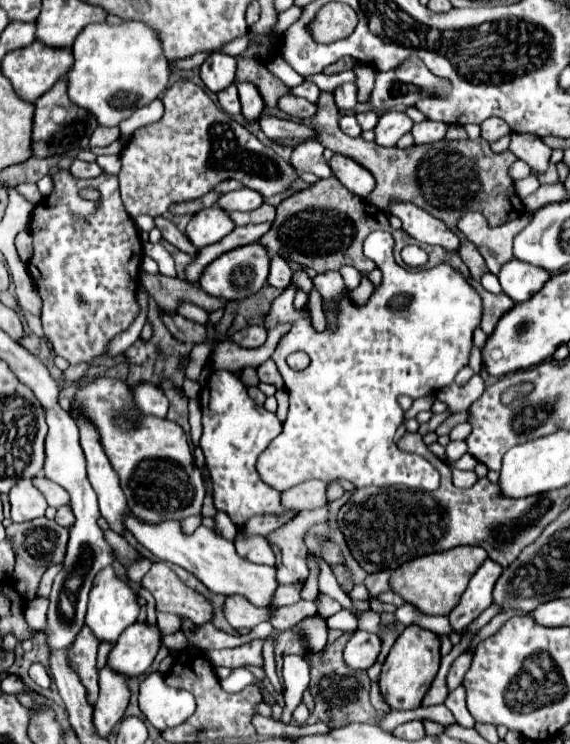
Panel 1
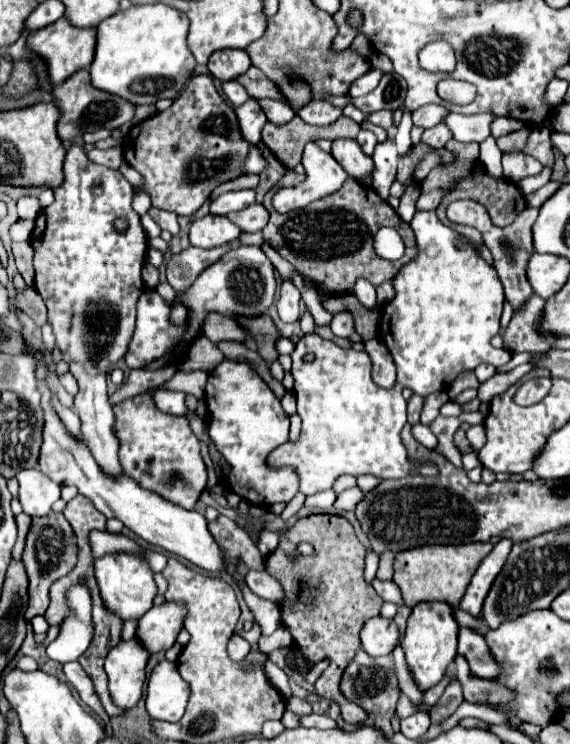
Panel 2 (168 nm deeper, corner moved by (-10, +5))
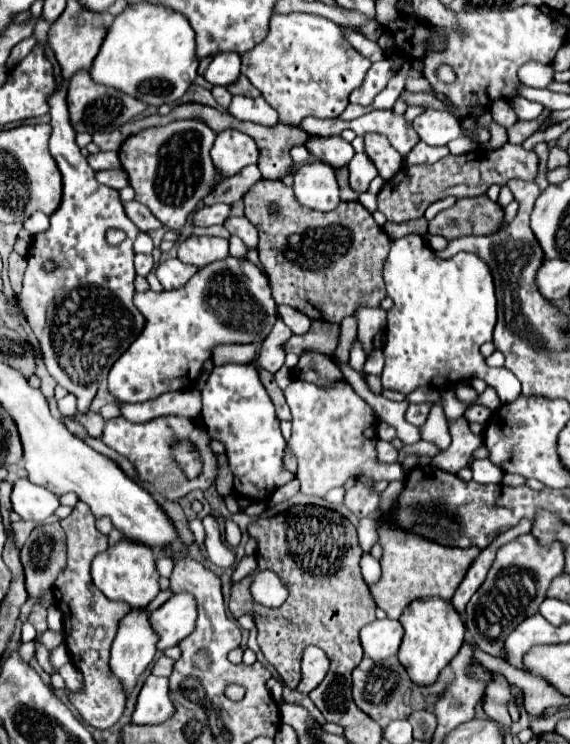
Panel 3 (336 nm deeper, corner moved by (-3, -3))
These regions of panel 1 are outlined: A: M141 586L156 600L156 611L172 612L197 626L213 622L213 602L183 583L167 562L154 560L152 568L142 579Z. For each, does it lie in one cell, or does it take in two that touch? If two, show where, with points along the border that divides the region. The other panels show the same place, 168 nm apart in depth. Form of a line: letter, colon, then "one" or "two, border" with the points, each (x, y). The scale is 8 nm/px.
A: one

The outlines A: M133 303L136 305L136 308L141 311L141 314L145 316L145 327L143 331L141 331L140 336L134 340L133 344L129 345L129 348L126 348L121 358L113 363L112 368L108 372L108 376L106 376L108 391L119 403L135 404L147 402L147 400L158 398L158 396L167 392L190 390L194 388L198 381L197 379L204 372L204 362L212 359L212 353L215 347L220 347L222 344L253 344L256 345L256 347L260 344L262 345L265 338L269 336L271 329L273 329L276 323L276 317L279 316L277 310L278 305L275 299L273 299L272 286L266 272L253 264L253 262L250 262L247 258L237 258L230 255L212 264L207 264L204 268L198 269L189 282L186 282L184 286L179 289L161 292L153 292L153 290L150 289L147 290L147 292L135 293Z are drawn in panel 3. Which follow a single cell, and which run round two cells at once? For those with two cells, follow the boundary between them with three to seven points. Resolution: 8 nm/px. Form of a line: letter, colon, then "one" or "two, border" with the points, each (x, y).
A: one

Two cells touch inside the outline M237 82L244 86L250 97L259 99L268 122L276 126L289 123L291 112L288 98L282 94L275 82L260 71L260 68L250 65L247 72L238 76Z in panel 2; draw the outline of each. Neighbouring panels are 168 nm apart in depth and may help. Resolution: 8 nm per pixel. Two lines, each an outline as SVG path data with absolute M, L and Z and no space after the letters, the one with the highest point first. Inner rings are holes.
M250 65L247 72L238 76L237 82L244 86L244 89L250 97L254 99L272 99L280 100L285 102L286 105L290 106L288 98L282 94L280 88L276 86L275 82L272 82L270 78L267 78L260 68Z
M266 98L259 99L259 103L268 122L272 122L276 126L284 126L284 124L289 123L291 116L290 106L286 105L285 102Z

